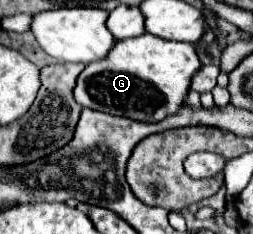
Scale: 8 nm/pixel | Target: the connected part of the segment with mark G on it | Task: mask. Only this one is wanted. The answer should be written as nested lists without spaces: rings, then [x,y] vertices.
[[[152,34],[126,38],[114,44],[110,58],[88,64],[82,70],[74,88],[74,98],[80,106],[106,114],[138,122],[162,122],[180,110],[188,96],[192,76],[200,70],[200,66],[202,62],[198,52],[190,42],[170,42]]]

